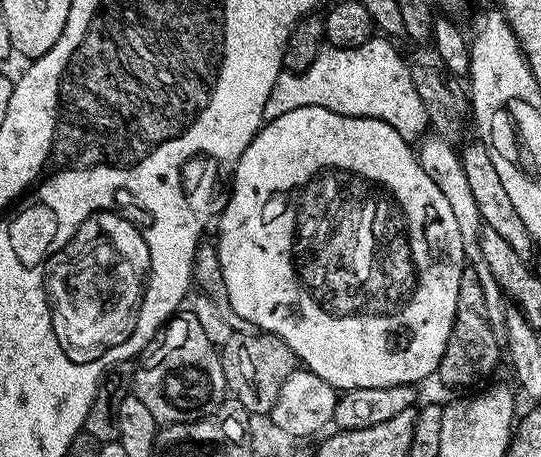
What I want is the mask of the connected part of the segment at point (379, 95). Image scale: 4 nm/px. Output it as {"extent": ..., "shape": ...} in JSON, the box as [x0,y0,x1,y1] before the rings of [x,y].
{"extent":[263,38,429,137],"shape":[[[372,38],[356,48],[327,46],[313,58],[309,70],[280,72],[263,107],[264,121],[276,120],[281,114],[289,114],[289,110],[301,110],[301,106],[321,106],[337,114],[384,120],[397,134],[422,137],[429,128],[427,111],[417,86],[413,86],[404,53],[402,56],[391,44],[394,43],[387,38]]]}

